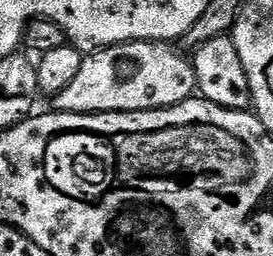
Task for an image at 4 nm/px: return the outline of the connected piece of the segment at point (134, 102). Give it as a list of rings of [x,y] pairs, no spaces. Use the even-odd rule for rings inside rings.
[[[121,42],[115,46],[105,46],[102,50],[96,50],[87,53],[80,64],[80,73],[72,80],[72,84],[68,84],[68,88],[64,88],[64,92],[53,95],[53,109],[63,114],[131,114],[132,112],[140,112],[141,110],[160,110],[163,106],[178,106],[181,102],[185,102],[187,98],[195,93],[196,83],[194,80],[194,68],[189,57],[181,58],[174,51],[175,47],[168,42]]]

